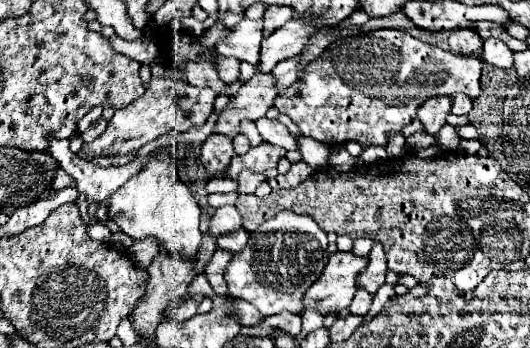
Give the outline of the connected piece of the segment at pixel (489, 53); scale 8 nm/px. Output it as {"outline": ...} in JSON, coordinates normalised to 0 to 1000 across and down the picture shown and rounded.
{"outline":[[[940,109],[913,115],[909,172],[928,184],[928,190],[940,190],[940,195],[962,195],[970,184],[966,178],[966,144]]]}

